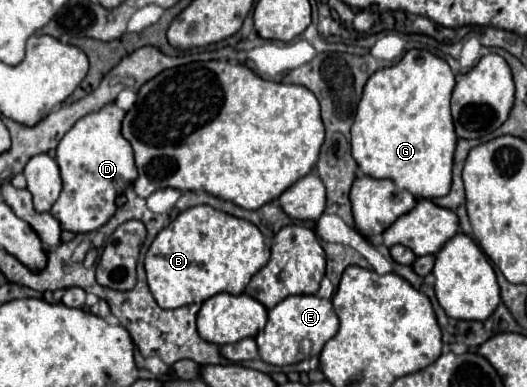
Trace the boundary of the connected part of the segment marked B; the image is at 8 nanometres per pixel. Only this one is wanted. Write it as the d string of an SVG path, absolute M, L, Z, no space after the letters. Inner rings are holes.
M210 205L182 211L152 241L146 253L146 275L150 291L162 309L178 309L202 303L216 293L240 295L270 259L270 249L256 225L232 217Z

